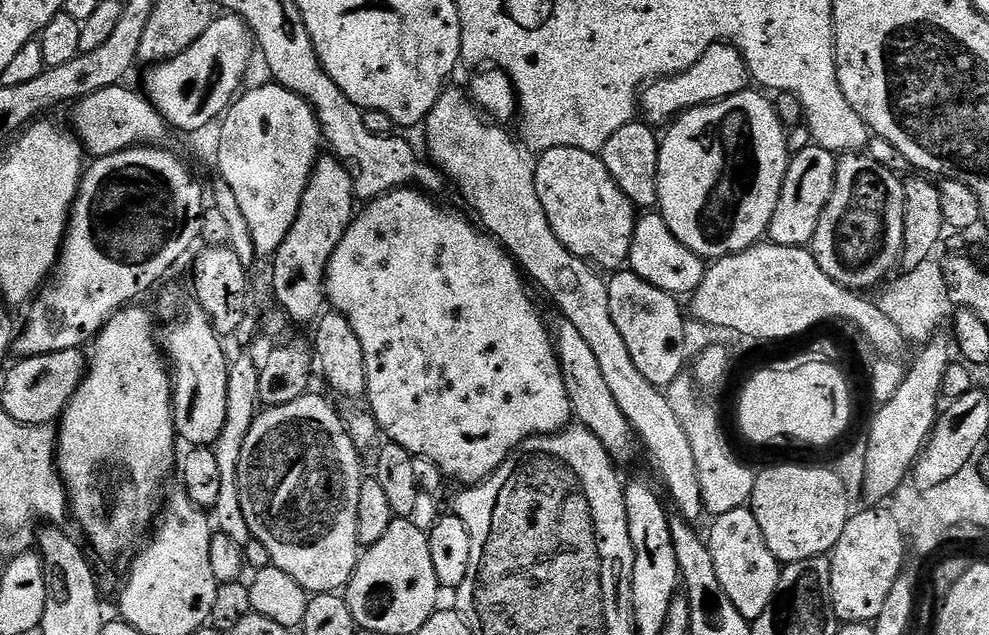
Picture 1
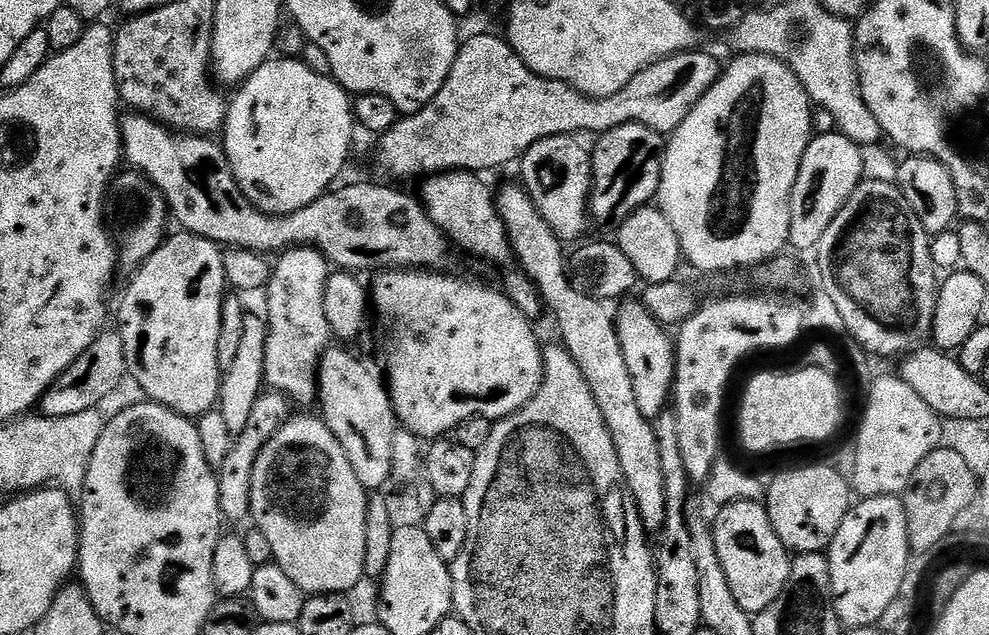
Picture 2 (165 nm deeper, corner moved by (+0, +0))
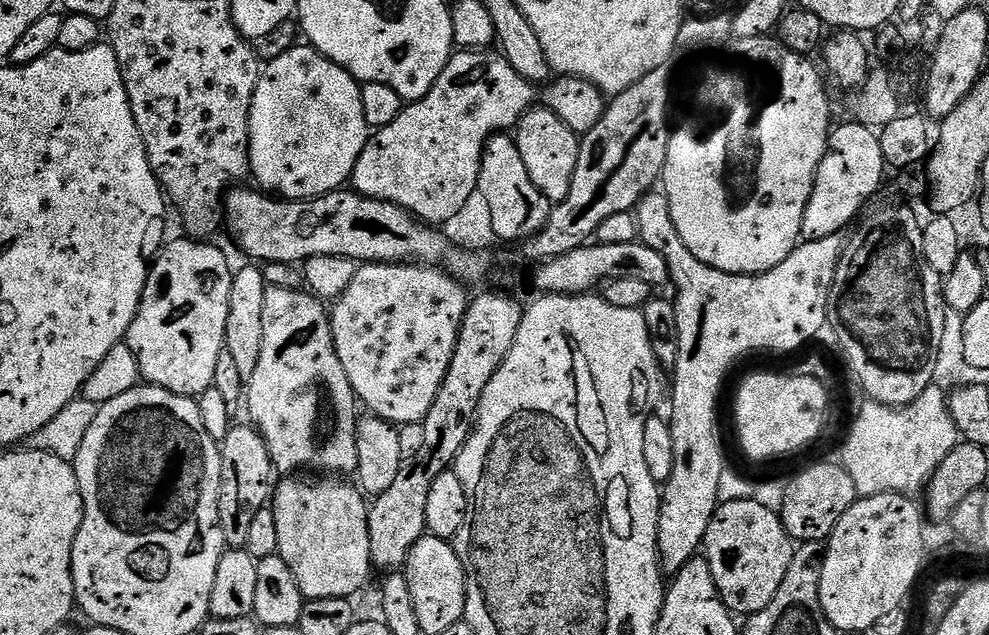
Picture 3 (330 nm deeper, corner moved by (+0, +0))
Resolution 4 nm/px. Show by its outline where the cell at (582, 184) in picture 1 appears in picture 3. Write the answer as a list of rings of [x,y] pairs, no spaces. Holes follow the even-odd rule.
[[[533,106],[516,125],[514,139],[518,154],[522,154],[522,162],[526,162],[530,182],[534,182],[534,186],[538,186],[538,190],[550,202],[564,200],[566,194],[570,194],[570,182],[578,166],[581,141],[578,133],[570,130],[570,126],[566,126],[562,118],[558,118],[549,108]]]

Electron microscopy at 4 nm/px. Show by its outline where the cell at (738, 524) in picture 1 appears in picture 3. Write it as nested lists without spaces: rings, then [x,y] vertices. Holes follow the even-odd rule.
[[[753,500],[723,501],[710,522],[710,530],[706,530],[702,547],[703,555],[710,566],[710,574],[714,574],[720,601],[728,607],[729,612],[737,617],[741,616],[740,618],[766,610],[766,606],[774,602],[774,594],[778,594],[778,586],[782,586],[782,581],[786,579],[786,570],[790,570],[793,551],[794,541],[784,529],[780,513]]]

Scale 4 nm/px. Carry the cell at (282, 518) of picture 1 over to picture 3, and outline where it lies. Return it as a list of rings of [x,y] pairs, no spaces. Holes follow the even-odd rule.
[[[284,478],[277,483],[276,490],[272,494],[270,507],[274,514],[274,522],[278,526],[278,553],[286,562],[286,566],[290,566],[290,570],[294,574],[294,578],[298,582],[298,586],[302,590],[305,600],[317,600],[318,598],[352,598],[355,592],[363,586],[368,580],[368,575],[374,572],[372,567],[372,559],[370,558],[370,530],[368,529],[368,509],[369,501],[362,495],[359,487],[343,484],[340,478],[316,478],[313,484],[307,484],[306,481],[300,480],[304,478]]]

